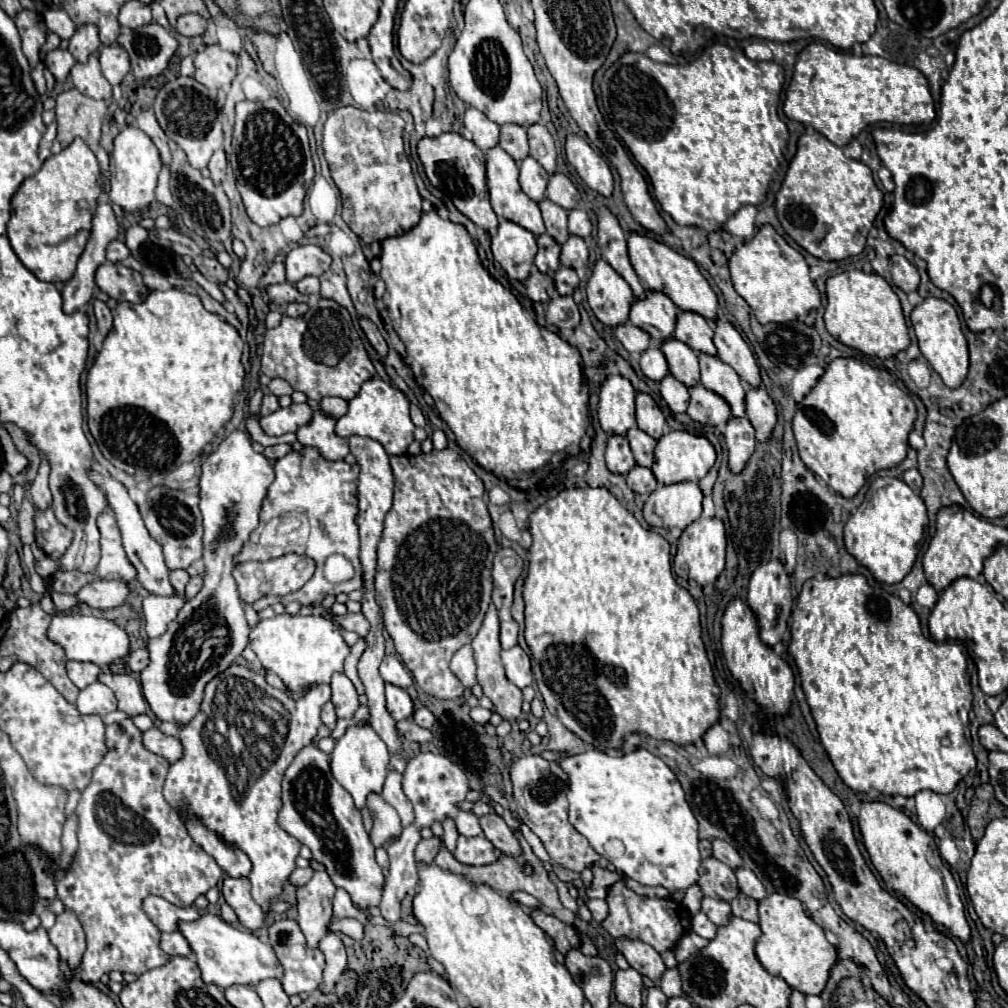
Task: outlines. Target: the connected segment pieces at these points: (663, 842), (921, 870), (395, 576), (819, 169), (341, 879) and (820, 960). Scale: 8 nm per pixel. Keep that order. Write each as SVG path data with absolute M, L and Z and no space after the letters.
M644 747L620 757L612 757L600 749L588 749L584 753L558 753L556 763L568 775L568 821L590 841L590 847L598 855L606 857L620 873L642 885L660 885L676 891L688 889L698 881L698 821L686 803L680 781L660 757Z
M862 803L858 813L858 823L866 851L870 853L872 865L878 869L880 877L892 885L892 889L904 895L914 907L926 913L936 925L946 927L962 943L970 941L970 925L964 915L964 905L958 895L956 881L946 863L942 863L934 837L918 827L900 809L886 803Z
M450 447L420 455L398 455L392 457L390 463L396 487L394 503L386 513L384 533L378 545L376 601L382 609L384 627L418 687L436 699L456 699L462 697L464 687L452 675L448 663L462 645L476 637L482 625L492 593L492 559L498 549L490 513L484 503L484 483Z
M804 133L798 139L798 149L786 177L782 181L780 191L776 193L776 215L782 229L810 255L824 259L824 261L838 261L850 255L860 255L866 245L866 235L882 207L882 191L876 187L872 179L872 171L856 159L848 159L840 147L830 143L820 133Z
M316 745L300 749L284 773L278 825L310 847L312 857L326 867L334 885L346 889L358 907L366 909L368 905L380 903L384 875L374 859L374 847L364 831L360 811L354 807L352 797L332 777L330 757Z
M766 895L758 901L758 927L762 929L762 935L756 939L756 957L760 965L768 973L782 977L792 989L804 995L820 995L836 963L836 947L828 943L822 927L806 915L802 903L790 895Z

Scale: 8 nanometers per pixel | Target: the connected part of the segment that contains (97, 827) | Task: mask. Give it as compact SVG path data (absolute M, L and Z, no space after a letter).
M124 719L124 721L120 721L120 723L112 723L112 725L108 725L106 727L106 745L110 747L108 749L108 753L104 755L104 759L102 759L102 763L92 771L92 781L90 781L90 785L82 791L82 797L80 797L80 803L78 803L78 807L76 807L76 815L78 815L78 859L76 859L76 863L74 863L74 869L64 877L64 879L60 879L58 883L56 883L56 891L58 891L58 897L60 897L60 901L64 903L64 907L68 909L68 911L72 911L76 917L78 917L78 921L82 923L82 927L84 927L84 933L86 933L86 951L84 951L84 957L82 957L82 961L80 961L80 965L78 965L78 969L76 971L62 971L62 975L66 977L66 979L78 979L78 981L84 981L84 983L100 983L100 977L104 975L104 973L112 973L112 971L120 971L120 973L124 973L124 971L130 971L130 973L134 973L134 975L142 975L142 973L146 973L146 971L150 971L150 969L156 969L156 967L160 967L160 965L164 965L166 961L168 961L168 955L160 949L160 945L158 945L158 941L160 941L160 931L156 929L156 925L148 919L148 915L144 913L144 909L142 909L142 899L144 897L148 897L148 895L160 895L160 897L164 897L166 901L170 901L170 903L174 903L174 905L178 905L178 907L190 907L194 901L196 901L196 897L198 895L204 895L208 889L212 889L220 879L222 879L222 869L218 867L218 863L198 845L198 843L194 843L194 839L188 835L188 831L186 831L186 825L178 819L178 815L176 815L176 811L166 803L166 799L162 797L162 785L164 785L164 779L166 779L166 773L168 773L168 769L170 769L170 763L164 759L164 757L158 757L156 753L150 753L144 745L142 745L142 733L140 733L140 729L132 723L132 719Z

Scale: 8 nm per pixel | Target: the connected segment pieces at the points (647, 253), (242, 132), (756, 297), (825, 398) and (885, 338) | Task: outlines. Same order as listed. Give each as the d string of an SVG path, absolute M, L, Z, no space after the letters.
M630 233L630 237L628 237L628 253L630 253L630 263L632 263L634 271L638 273L644 289L666 293L674 301L674 305L678 305L680 311L698 313L698 315L706 317L706 321L710 321L710 323L714 323L718 319L720 313L718 313L716 293L712 291L712 287L708 285L708 281L704 279L704 275L700 273L700 269L696 267L696 263L692 259L686 259L684 255L672 251L670 247L666 247L664 243L660 243L656 239L642 237L636 233Z
M276 97L262 103L242 101L236 105L232 147L236 151L236 187L242 195L248 217L256 225L268 227L288 215L302 215L306 189L314 177L312 153L306 127L294 121Z
M762 225L758 229L758 233L746 241L742 247L738 247L732 257L728 259L728 267L730 267L730 277L734 283L736 293L750 305L750 309L754 311L758 323L786 323L786 321L802 321L812 309L816 309L820 305L820 293L814 287L814 281L810 279L810 271L808 265L804 261L804 257L790 247L784 237L780 237L772 225Z
M834 359L828 363L824 375L816 387L798 403L798 411L792 419L798 453L806 467L820 475L836 493L850 499L858 489L880 469L898 465L908 451L908 433L916 419L916 405L906 391L902 391L886 369L874 369L858 359Z
M858 269L842 271L826 279L826 299L826 329L844 345L880 359L890 359L910 345L900 301L884 277Z

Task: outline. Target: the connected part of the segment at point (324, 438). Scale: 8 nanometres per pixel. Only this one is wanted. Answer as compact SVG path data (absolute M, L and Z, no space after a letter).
M308 399L307 403L314 409L314 419L310 425L304 425L296 431L300 445L318 449L322 453L322 457L328 461L344 459L350 453L350 449L348 449L348 441L334 433L336 421L320 411L318 401Z

